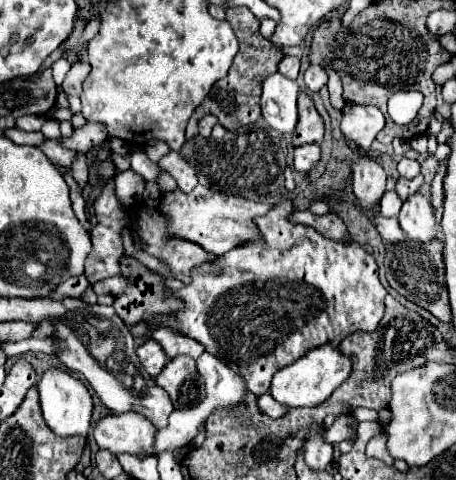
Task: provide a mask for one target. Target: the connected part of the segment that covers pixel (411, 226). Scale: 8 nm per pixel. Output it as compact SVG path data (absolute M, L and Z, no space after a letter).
M421 193L409 195L399 211L399 227L405 231L407 239L413 241L427 243L429 239L437 237L437 217L429 207L429 199L425 199Z

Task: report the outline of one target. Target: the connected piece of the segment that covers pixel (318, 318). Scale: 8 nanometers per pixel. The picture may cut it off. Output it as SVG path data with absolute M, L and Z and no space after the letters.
M283 199L269 213L253 219L261 239L245 241L221 257L195 267L191 271L191 281L173 293L173 297L183 301L183 309L161 317L147 315L137 325L129 327L131 335L135 339L145 337L151 329L151 321L183 333L199 341L207 353L215 355L235 373L239 373L245 379L245 389L259 397L269 391L275 371L291 365L307 351L327 343L337 347L355 331L375 331L383 317L383 299L387 295L387 289L379 281L375 259L355 241L339 243L323 237L311 227L291 223L289 217L293 211L293 203Z

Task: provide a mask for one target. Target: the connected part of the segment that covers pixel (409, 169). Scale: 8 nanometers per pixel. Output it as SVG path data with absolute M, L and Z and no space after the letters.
M401 157L401 161L397 163L397 169L399 169L399 175L401 175L401 177L413 179L413 177L419 173L419 161L413 161L413 159L407 159L407 157Z

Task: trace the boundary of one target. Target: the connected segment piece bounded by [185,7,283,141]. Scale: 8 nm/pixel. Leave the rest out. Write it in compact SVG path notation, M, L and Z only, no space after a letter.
M231 7L231 9L227 9L227 17L225 19L231 23L241 47L239 47L239 53L233 59L233 65L231 65L227 77L213 85L211 93L205 97L201 107L197 107L197 111L189 119L189 125L187 125L187 131L185 131L185 139L187 141L193 137L193 127L197 127L197 123L199 123L199 119L203 115L215 115L219 119L219 123L227 131L235 131L239 127L245 127L245 125L251 125L253 121L257 121L261 116L261 83L263 83L263 79L267 75L277 71L277 65L283 59L281 49L273 47L265 37L261 37L259 21L247 7Z

